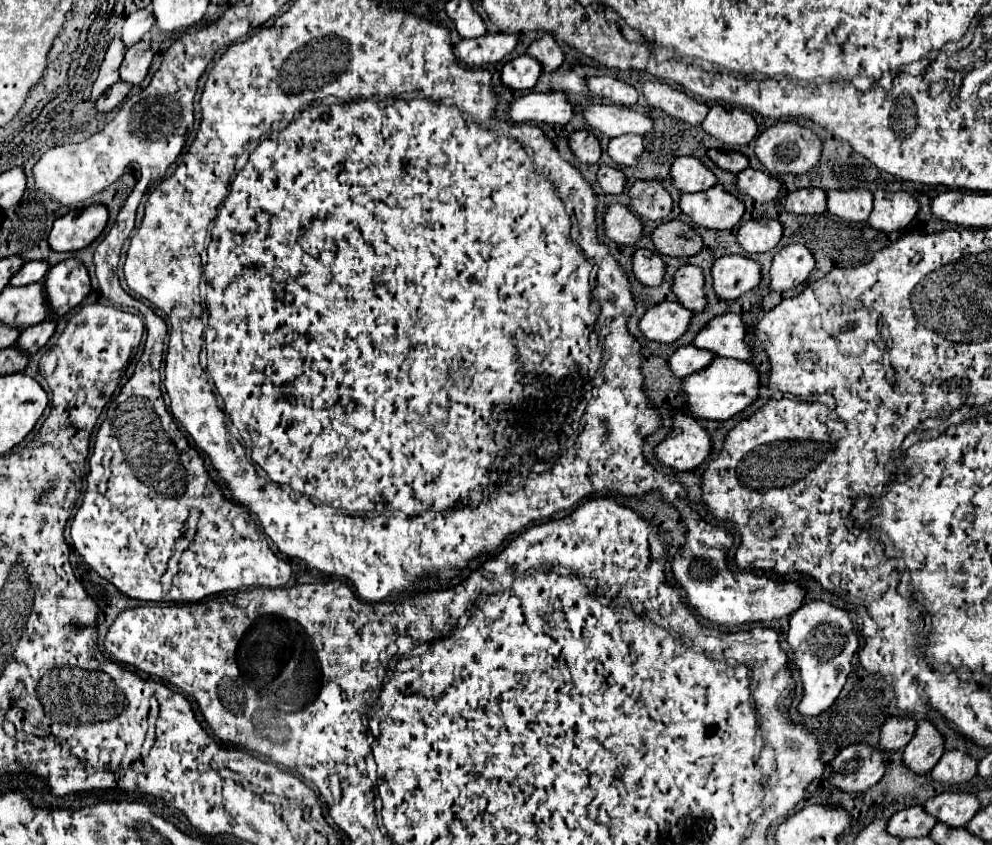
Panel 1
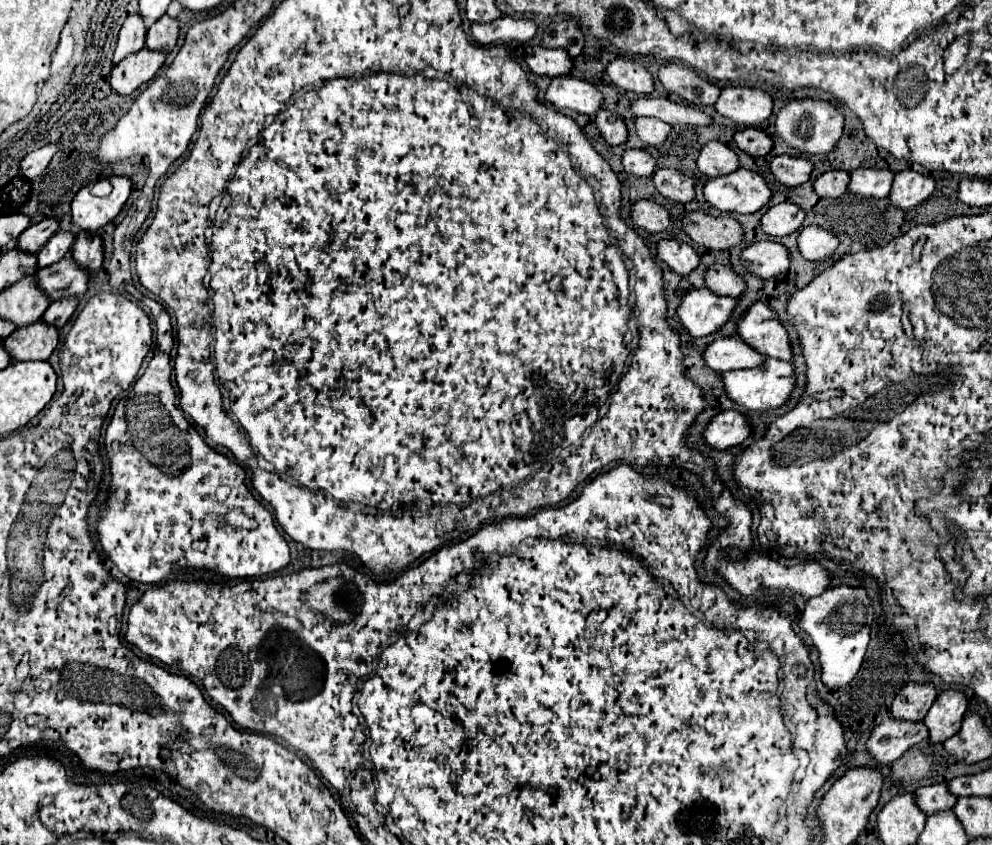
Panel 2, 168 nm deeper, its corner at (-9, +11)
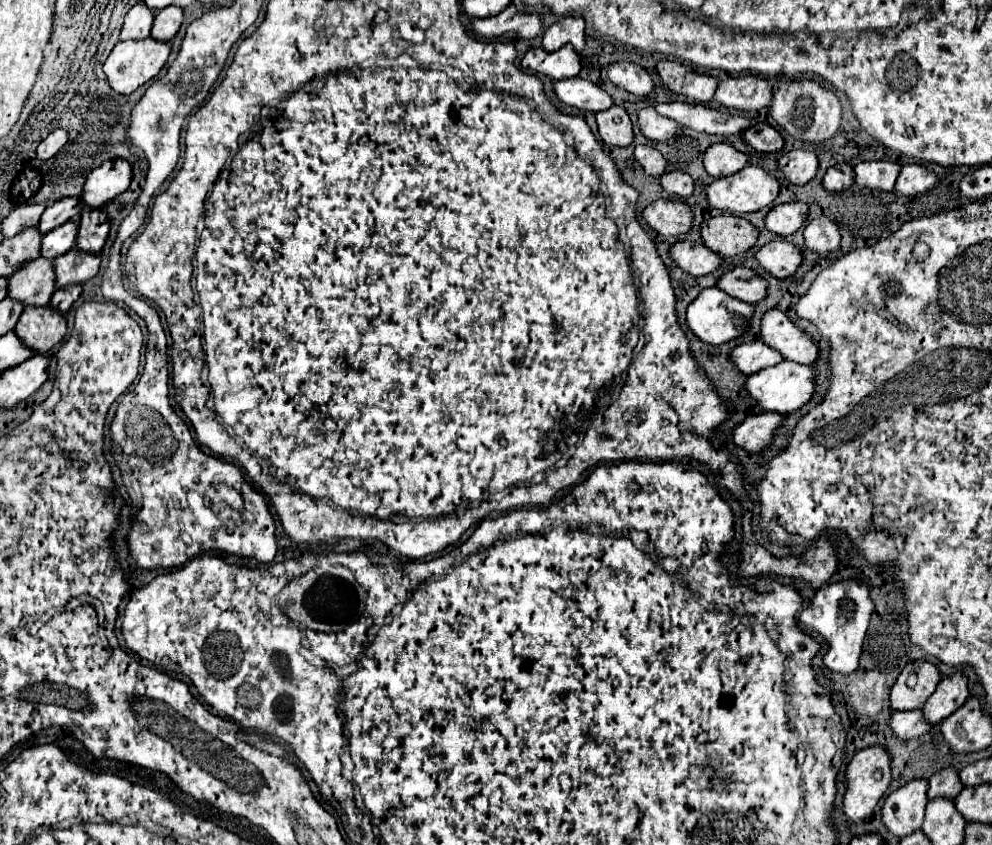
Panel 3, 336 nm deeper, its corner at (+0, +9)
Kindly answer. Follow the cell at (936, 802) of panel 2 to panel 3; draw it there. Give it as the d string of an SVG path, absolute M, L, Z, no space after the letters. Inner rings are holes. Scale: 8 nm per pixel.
M943 768L929 778L929 792L927 796L933 798L955 798L963 790L963 782L959 778L959 770Z

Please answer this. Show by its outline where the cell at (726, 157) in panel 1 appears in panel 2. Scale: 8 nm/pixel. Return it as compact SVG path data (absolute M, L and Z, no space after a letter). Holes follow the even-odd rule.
M746 128L734 136L736 146L748 156L766 156L772 148L772 138L756 128Z

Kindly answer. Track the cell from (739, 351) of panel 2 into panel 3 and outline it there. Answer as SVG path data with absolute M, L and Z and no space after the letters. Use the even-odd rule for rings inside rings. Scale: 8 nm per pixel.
M755 340L755 342L747 342L747 344L741 344L733 350L733 362L737 364L737 368L751 376L763 368L769 368L769 366L775 366L779 362L783 362L783 356L769 348L767 344Z

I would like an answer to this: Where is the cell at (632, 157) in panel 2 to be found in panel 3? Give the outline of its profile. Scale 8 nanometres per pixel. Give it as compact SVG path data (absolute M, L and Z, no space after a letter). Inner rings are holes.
M649 144L637 146L635 148L635 158L639 160L639 164L643 166L643 170L649 176L661 176L667 168L667 160L663 158L663 154L659 150L655 150L653 146L649 146Z

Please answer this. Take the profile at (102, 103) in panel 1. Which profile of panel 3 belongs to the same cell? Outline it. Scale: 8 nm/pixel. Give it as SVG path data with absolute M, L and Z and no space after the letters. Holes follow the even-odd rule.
M153 38L125 40L117 42L117 46L111 50L111 54L103 64L103 70L113 90L117 90L119 94L131 94L133 90L137 90L139 86L143 86L161 72L161 68L167 64L169 54L171 54L171 42L159 42Z

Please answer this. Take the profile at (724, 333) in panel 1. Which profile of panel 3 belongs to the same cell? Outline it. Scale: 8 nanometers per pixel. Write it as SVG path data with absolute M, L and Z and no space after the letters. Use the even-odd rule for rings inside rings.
M773 308L763 316L761 334L763 342L779 350L785 360L809 366L819 358L819 346L813 342L813 338L803 328L793 324L779 308Z

